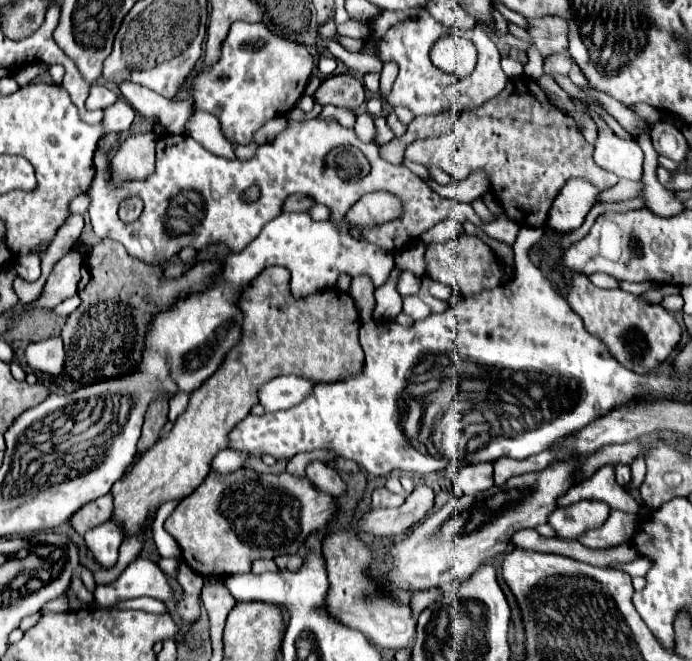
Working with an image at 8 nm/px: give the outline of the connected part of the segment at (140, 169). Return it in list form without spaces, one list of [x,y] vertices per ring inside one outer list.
[[[136,133],[120,143],[110,161],[110,183],[120,185],[126,181],[142,181],[154,173],[154,133]]]

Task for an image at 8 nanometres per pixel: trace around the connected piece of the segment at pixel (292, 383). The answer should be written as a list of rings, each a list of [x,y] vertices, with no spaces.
[[[284,375],[268,381],[260,387],[260,403],[266,411],[280,411],[298,405],[306,395],[314,391],[318,383],[314,379],[304,379],[300,375]]]

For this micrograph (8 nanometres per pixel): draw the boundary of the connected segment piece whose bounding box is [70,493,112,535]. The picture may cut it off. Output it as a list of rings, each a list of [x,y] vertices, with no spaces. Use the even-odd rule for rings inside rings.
[[[108,493],[104,497],[94,499],[94,503],[88,503],[80,511],[76,511],[70,519],[70,525],[78,535],[84,535],[88,529],[106,523],[110,515],[112,515],[112,495]]]

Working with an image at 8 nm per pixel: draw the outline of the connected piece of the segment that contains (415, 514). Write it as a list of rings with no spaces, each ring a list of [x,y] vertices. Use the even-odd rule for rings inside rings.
[[[418,485],[400,507],[390,509],[370,509],[362,521],[360,527],[366,533],[378,535],[378,537],[392,537],[406,533],[412,529],[434,505],[434,493],[426,485]]]

